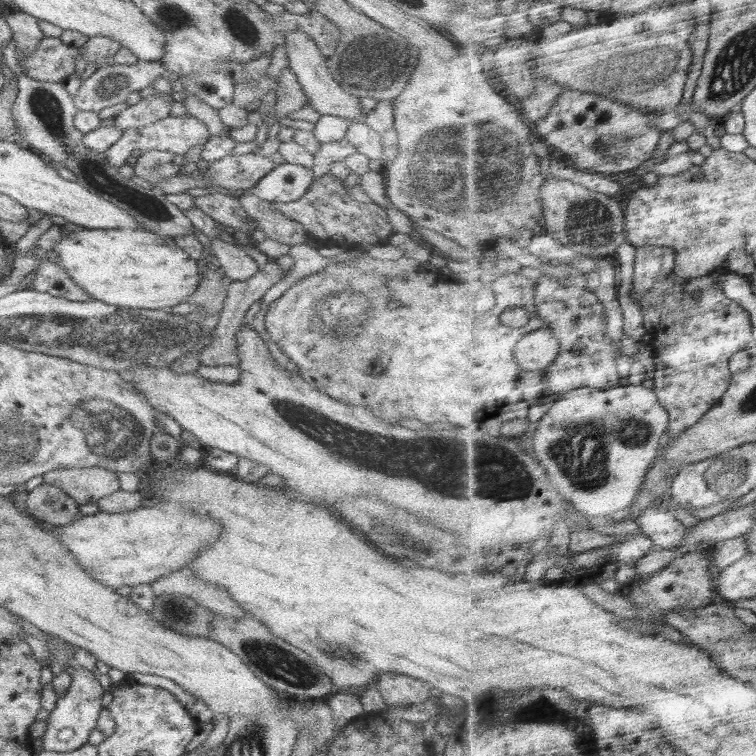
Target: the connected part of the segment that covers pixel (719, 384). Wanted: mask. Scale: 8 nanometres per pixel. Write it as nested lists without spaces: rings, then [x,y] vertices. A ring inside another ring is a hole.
[[[708,274],[704,277],[694,278],[689,280],[687,283],[687,293],[685,294],[683,300],[683,306],[679,308],[679,310],[669,310],[665,309],[661,314],[660,324],[650,331],[650,334],[653,336],[653,339],[649,343],[653,351],[655,353],[655,364],[657,365],[657,369],[655,370],[655,391],[659,393],[660,402],[668,409],[668,412],[671,413],[671,426],[669,427],[669,434],[671,436],[672,442],[674,438],[678,438],[682,432],[686,432],[689,428],[695,427],[696,423],[699,423],[700,420],[703,419],[703,416],[707,414],[708,411],[711,411],[712,408],[718,404],[719,400],[722,399],[722,396],[726,395],[728,389],[731,387],[732,379],[734,379],[734,374],[732,372],[732,368],[730,366],[730,361],[732,356],[736,354],[736,352],[742,352],[742,350],[748,350],[748,344],[755,343],[752,328],[752,316],[750,316],[750,312],[740,304],[737,300],[732,300],[723,289],[722,285],[716,281],[713,274]],[[691,284],[700,284],[700,288],[696,288],[696,290],[701,290],[702,295],[699,301],[694,300],[692,296],[690,296],[690,287]]]

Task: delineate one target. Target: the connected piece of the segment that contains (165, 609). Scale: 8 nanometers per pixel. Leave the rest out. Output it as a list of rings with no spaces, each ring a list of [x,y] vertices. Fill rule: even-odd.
[[[167,594],[156,596],[153,610],[148,612],[152,620],[171,628],[174,632],[211,638],[211,622],[216,615],[186,595]]]

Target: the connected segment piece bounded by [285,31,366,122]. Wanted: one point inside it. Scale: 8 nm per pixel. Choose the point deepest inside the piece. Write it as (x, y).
(324, 94)

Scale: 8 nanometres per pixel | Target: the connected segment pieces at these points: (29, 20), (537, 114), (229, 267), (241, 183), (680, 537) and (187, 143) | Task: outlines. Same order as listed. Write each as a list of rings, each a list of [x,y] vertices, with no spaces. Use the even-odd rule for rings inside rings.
[[[14,9],[5,19],[13,34],[11,38],[16,42],[17,54],[25,56],[36,50],[44,37],[39,27],[40,20],[18,9]]]
[[[536,78],[532,83],[536,92],[531,97],[522,100],[522,111],[525,118],[536,124],[541,118],[544,118],[554,108],[560,96],[563,96],[566,87],[556,86],[548,82],[548,78]]]
[[[215,237],[211,238],[211,243],[212,255],[228,281],[248,280],[259,272],[261,265],[252,260],[239,246],[228,244]]]
[[[264,151],[259,153],[248,153],[238,156],[226,155],[220,160],[210,162],[208,169],[197,169],[190,175],[176,175],[168,180],[157,182],[153,184],[154,190],[162,192],[164,195],[183,194],[188,191],[189,188],[206,188],[206,184],[214,184],[227,188],[234,192],[238,190],[247,190],[252,188],[265,174],[268,174],[277,164],[272,161],[270,151]]]
[[[662,501],[653,504],[637,522],[652,544],[664,548],[679,548],[689,535],[689,528],[671,514]]]
[[[192,115],[175,116],[167,119],[158,120],[153,124],[140,126],[140,128],[127,128],[123,130],[122,136],[114,143],[114,146],[105,153],[105,159],[117,169],[126,162],[126,158],[131,155],[132,150],[163,150],[172,154],[184,155],[190,148],[200,146],[211,136],[209,127],[200,122]]]

